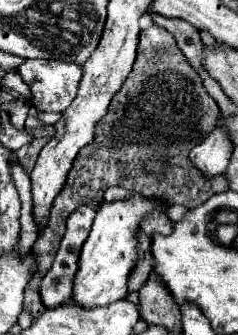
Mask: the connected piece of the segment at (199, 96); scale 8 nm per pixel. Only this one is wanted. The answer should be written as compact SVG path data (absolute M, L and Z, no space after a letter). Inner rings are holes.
M156 26L144 32L132 72L120 92L112 98L106 116L96 124L94 140L78 152L68 182L52 206L48 228L32 246L36 270L24 290L24 310L34 318L46 310L40 300L40 280L54 262L54 254L64 236L64 224L78 206L98 210L104 202L106 188L122 186L166 206L180 204L186 208L196 208L208 198L202 196L206 194L206 180L190 164L188 152L192 138L206 138L208 132L216 128L218 114L218 104L206 92L200 74L188 64L186 56L176 46L174 36ZM208 116L212 116L212 122ZM154 158L164 160L168 166L162 172L148 170L146 162L154 162Z

